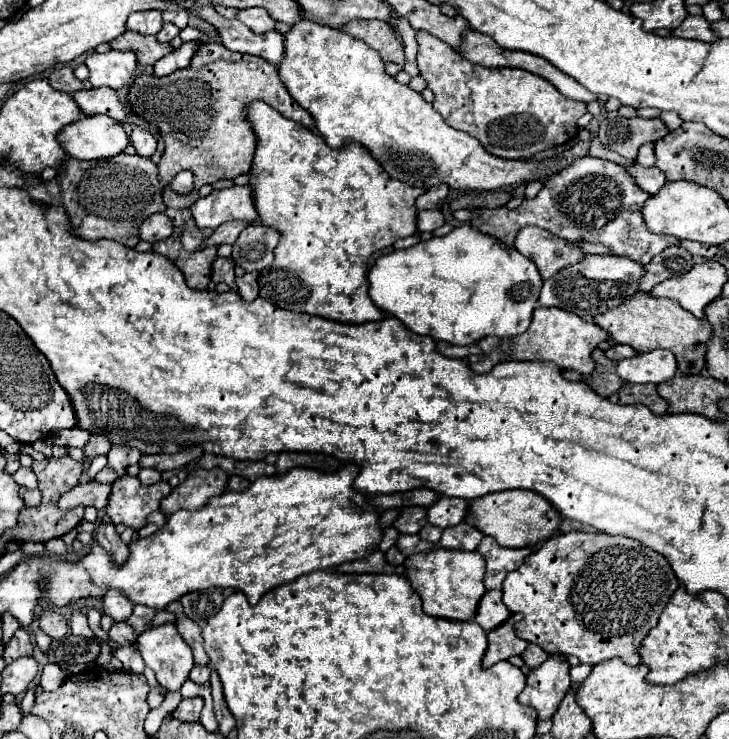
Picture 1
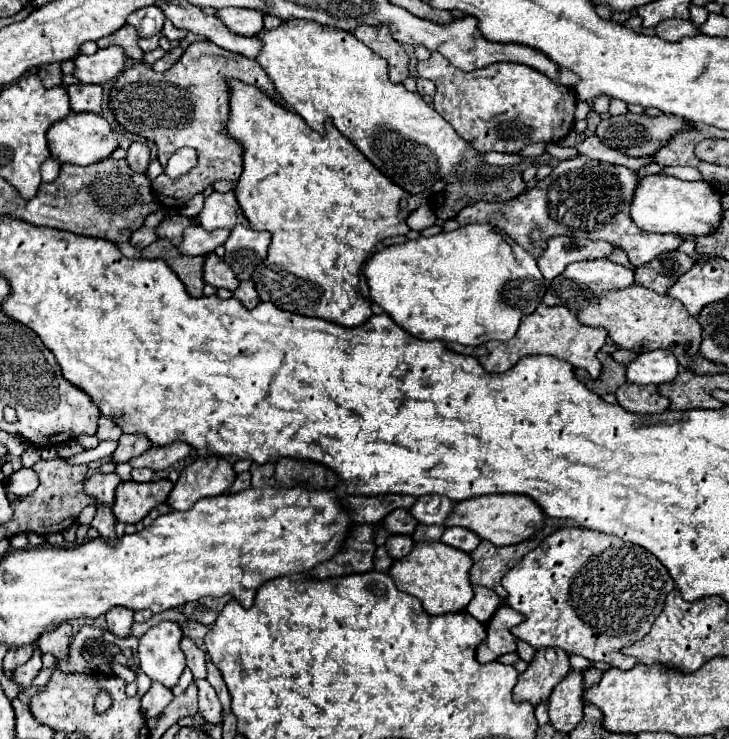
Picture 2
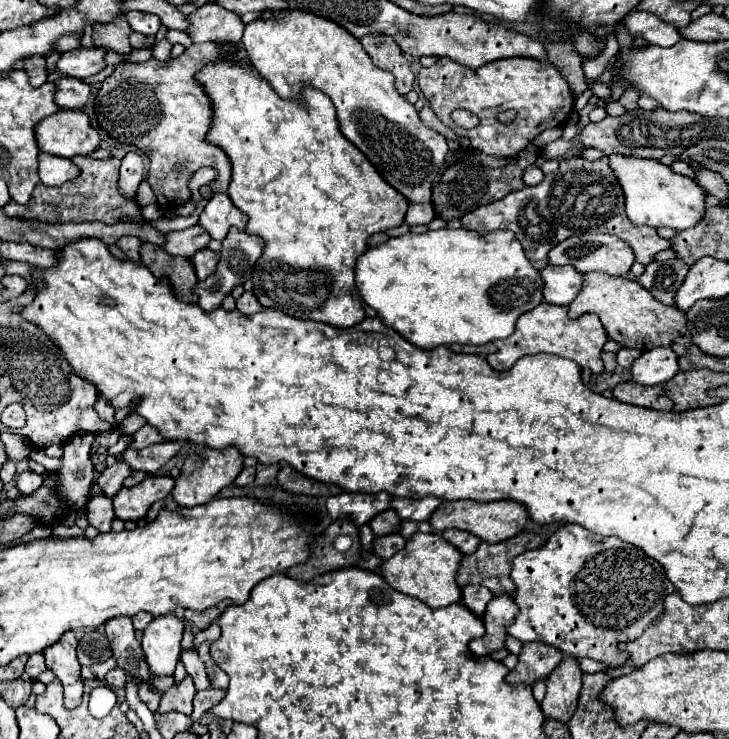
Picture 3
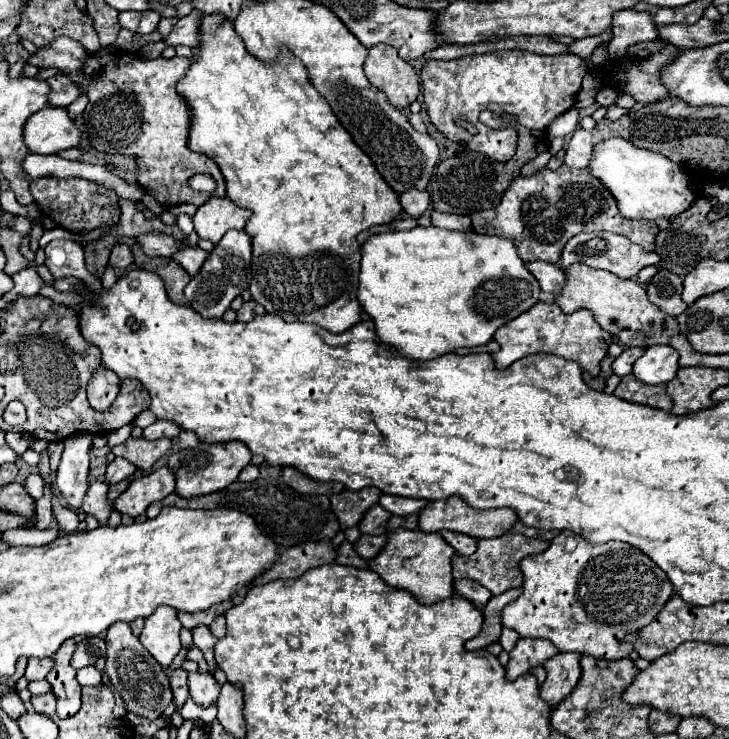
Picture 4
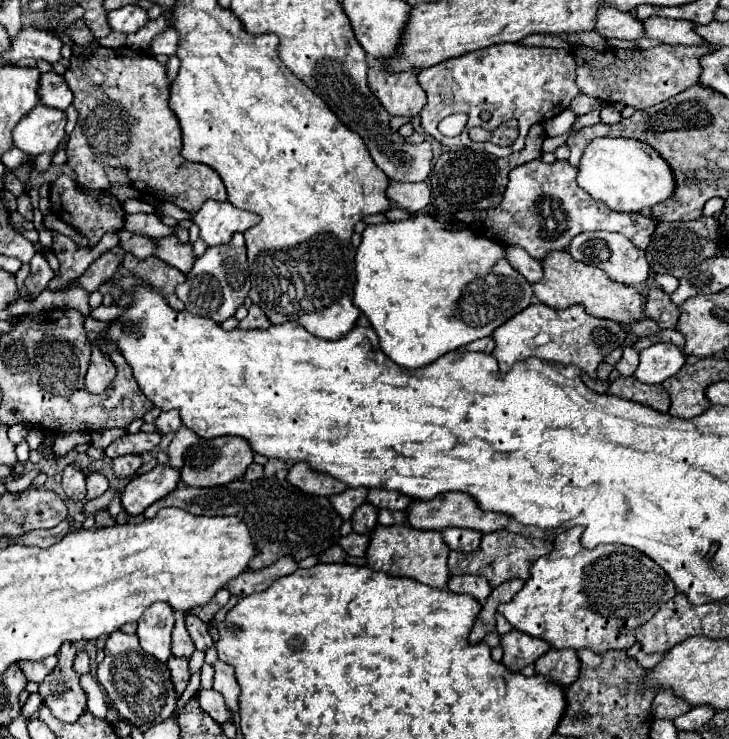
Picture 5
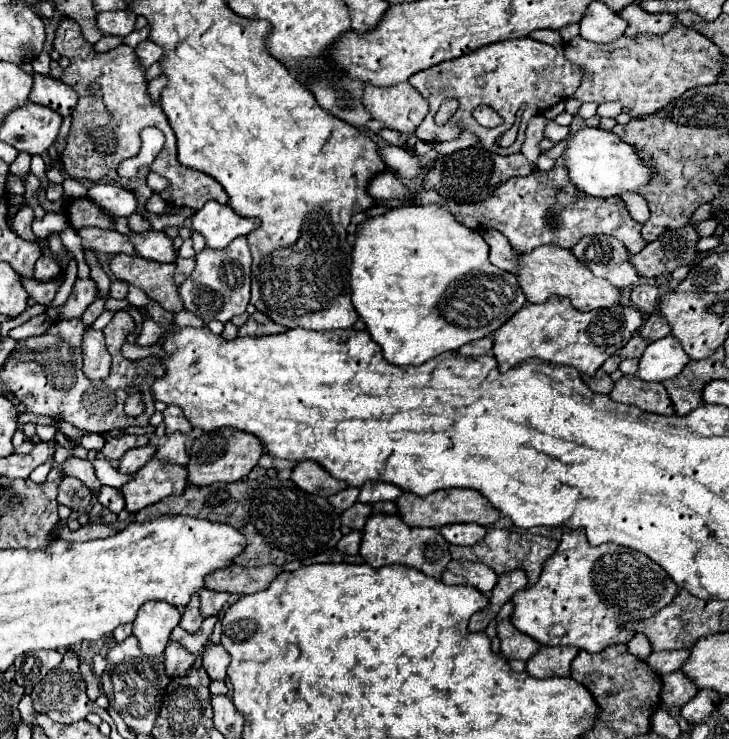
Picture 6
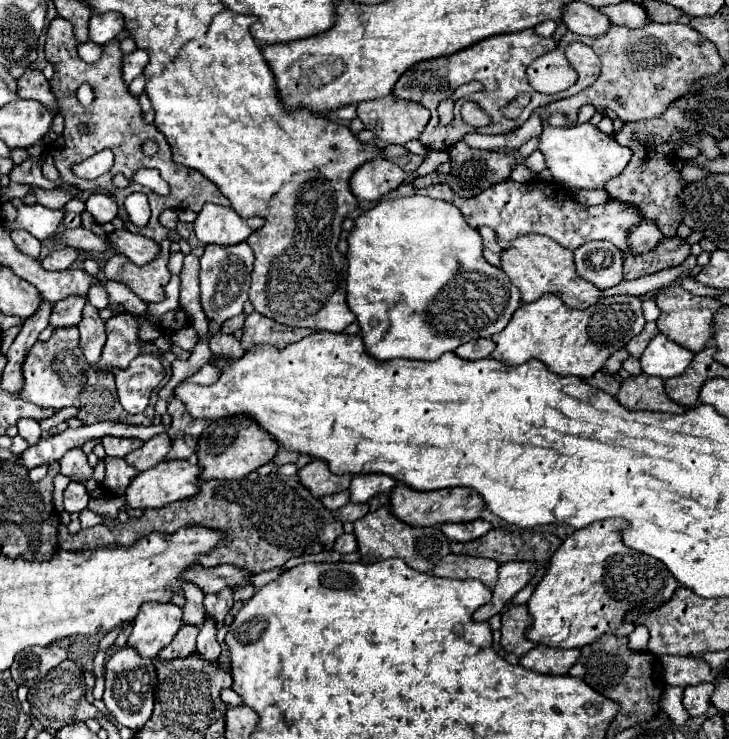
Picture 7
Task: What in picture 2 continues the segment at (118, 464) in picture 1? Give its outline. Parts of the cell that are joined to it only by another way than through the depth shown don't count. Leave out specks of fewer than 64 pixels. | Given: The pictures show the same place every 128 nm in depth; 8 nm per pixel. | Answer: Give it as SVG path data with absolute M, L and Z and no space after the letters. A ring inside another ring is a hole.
M122 434L118 440L118 448L112 454L112 462L114 464L122 464L122 462L130 462L134 456L140 456L142 452L146 452L152 444L138 434Z

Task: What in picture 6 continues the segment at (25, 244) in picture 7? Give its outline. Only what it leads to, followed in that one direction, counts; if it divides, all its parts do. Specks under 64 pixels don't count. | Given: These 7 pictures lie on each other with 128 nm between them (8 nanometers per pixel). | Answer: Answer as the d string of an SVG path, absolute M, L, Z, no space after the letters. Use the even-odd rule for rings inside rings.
M22 206L22 208L16 212L14 222L12 222L14 232L16 232L18 236L22 236L24 240L28 240L28 242L36 242L36 236L32 234L32 228L30 228L32 220L34 220L32 208L30 208L30 206Z

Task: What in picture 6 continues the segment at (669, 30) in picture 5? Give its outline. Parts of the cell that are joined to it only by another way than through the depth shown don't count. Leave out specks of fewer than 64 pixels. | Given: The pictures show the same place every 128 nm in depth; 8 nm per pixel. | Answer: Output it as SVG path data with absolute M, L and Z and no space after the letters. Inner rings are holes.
M638 4L624 8L620 12L620 16L628 22L624 36L634 36L634 38L640 36L640 34L662 36L664 32L672 30L678 24L678 20L672 14L648 14Z

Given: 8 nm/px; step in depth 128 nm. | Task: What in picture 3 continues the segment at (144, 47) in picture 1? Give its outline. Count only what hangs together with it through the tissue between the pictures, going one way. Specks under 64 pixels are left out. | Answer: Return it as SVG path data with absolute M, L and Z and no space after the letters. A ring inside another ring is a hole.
M118 16L114 22L110 24L104 24L104 26L94 26L94 46L104 46L108 50L114 50L118 54L130 54L132 52L132 46L130 46L130 36L132 28L130 24L126 22L124 16Z

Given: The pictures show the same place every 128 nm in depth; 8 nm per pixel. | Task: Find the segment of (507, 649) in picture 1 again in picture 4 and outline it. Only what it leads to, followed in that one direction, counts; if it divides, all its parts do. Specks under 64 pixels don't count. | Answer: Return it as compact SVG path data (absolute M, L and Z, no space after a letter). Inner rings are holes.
M512 588L512 590L504 592L504 594L492 596L488 600L488 604L484 606L484 626L482 626L482 632L476 638L472 638L472 640L468 640L464 644L466 650L470 650L470 652L484 650L490 644L500 640L500 632L502 632L502 608L508 606L518 596L520 596L520 588Z

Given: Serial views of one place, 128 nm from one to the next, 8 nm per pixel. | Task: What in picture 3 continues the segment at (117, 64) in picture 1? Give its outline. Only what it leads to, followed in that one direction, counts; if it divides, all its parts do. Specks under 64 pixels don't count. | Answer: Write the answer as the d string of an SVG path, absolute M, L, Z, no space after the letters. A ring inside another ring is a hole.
M76 48L72 52L64 52L56 68L66 76L86 80L106 68L106 60L104 60L106 54L108 54L106 48L92 48L92 50Z

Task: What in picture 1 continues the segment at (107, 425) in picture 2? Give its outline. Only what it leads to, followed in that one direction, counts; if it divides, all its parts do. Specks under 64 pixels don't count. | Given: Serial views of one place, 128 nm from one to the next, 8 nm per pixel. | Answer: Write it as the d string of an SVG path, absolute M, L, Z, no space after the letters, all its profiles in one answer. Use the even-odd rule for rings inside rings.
M92 436L92 438L88 440L88 444L84 446L84 460L90 464L96 456L106 454L108 450L110 450L108 438L104 438L104 436Z

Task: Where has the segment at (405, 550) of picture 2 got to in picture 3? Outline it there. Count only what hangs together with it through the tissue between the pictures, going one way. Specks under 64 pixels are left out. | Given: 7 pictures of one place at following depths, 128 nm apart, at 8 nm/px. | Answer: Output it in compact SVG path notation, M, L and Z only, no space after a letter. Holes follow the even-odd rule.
M388 534L388 536L378 536L374 540L374 554L378 554L380 558L388 560L392 558L396 552L400 552L406 546L406 540L400 534Z

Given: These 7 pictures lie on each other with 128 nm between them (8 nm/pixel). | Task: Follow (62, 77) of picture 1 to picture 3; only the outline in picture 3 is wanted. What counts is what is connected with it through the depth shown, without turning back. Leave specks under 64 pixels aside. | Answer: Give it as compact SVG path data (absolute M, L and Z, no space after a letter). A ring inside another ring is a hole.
M32 56L28 60L24 60L24 70L30 78L30 84L36 88L36 86L42 86L48 78L48 70L46 70L46 60L42 56Z

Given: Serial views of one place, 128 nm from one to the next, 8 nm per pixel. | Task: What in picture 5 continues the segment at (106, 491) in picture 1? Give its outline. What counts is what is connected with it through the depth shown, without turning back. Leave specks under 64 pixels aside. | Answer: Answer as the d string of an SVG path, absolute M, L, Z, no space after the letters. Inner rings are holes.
M120 456L114 460L112 464L112 472L118 476L118 478L132 478L136 474L136 470L140 468L142 464L142 458L140 456Z

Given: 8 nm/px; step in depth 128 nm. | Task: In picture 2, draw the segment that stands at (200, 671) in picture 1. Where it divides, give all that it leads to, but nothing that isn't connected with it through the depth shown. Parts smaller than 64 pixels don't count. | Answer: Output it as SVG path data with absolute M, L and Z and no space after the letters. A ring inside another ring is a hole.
M206 678L194 680L194 682L198 686L198 696L200 696L200 714L210 722L220 722L222 720L222 706L218 702L214 688L208 684Z

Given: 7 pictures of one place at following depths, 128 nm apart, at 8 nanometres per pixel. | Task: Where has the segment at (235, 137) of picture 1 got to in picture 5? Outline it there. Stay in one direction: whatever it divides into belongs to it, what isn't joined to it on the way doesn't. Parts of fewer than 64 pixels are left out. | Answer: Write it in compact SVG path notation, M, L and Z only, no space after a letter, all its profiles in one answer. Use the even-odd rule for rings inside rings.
M100 44L92 48L80 50L78 46L72 48L74 58L72 66L64 74L66 84L70 90L74 90L74 106L80 114L78 124L74 128L74 134L68 136L66 152L68 152L68 164L78 174L78 184L82 188L90 190L102 190L106 188L106 166L122 166L126 168L132 186L142 192L144 196L150 196L158 202L172 202L180 206L182 210L194 214L200 210L200 206L206 200L226 200L226 188L220 180L220 176L206 164L192 162L188 164L180 150L182 150L182 132L178 126L178 118L172 112L168 100L170 100L170 80L166 74L166 68L148 54L134 52L130 48L104 48Z

